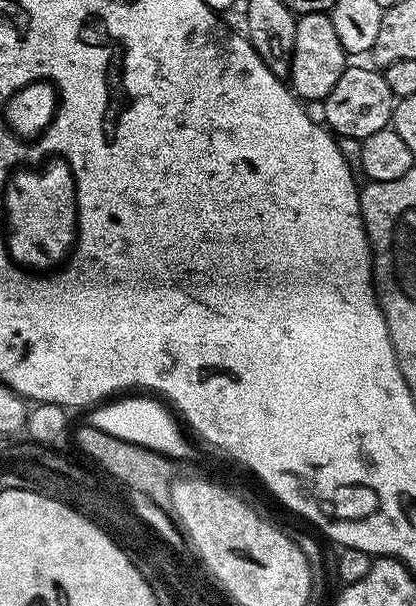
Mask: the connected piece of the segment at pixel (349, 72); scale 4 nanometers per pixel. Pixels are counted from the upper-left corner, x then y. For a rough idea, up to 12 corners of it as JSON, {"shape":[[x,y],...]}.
{"shape":[[350,64],[325,96],[323,121],[362,142],[390,128],[384,72]]}

